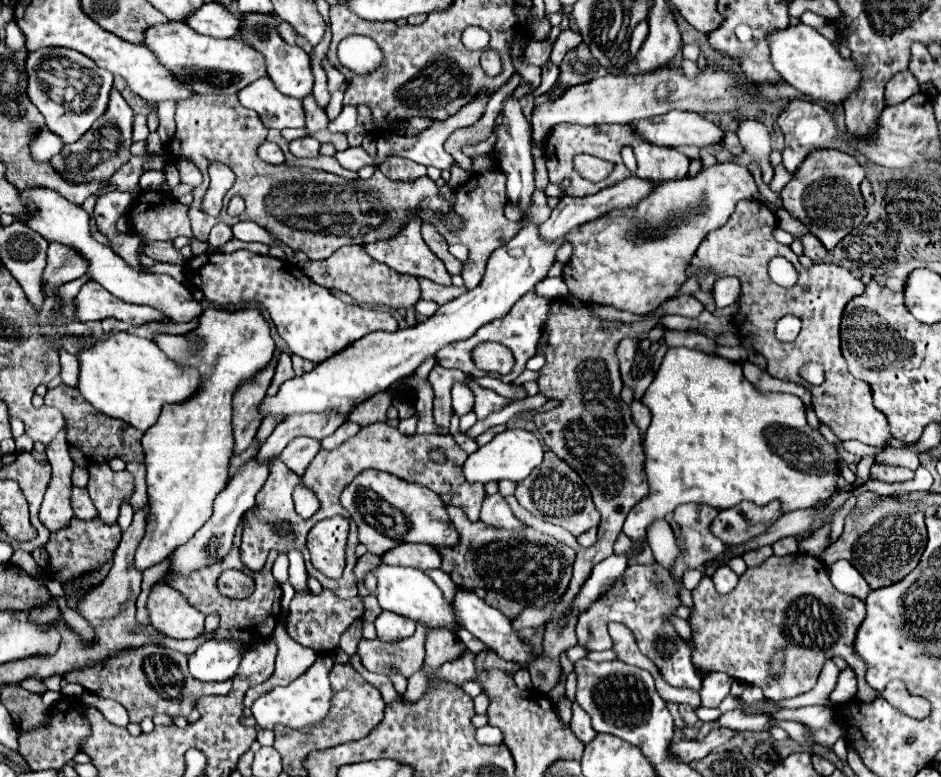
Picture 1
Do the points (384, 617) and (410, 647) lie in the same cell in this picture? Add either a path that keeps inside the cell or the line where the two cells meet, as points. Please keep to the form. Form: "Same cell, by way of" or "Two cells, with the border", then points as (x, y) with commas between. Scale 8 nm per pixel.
Two cells, with the border (377, 638), (379, 638), (379, 640), (390, 643), (400, 639), (408, 638), (409, 636), (412, 636), (415, 633), (416, 623)

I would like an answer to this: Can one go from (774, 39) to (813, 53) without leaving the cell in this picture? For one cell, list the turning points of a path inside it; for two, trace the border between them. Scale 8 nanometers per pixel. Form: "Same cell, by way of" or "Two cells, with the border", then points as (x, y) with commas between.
Same cell, by way of (805, 47)

